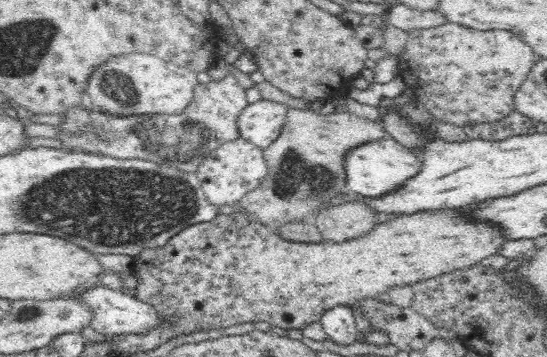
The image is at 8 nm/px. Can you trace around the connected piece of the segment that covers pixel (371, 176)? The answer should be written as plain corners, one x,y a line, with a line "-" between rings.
387,137
377,143
367,143
346,155
346,187
348,191
359,193
366,199
381,197
385,194
396,192
395,189
403,187
409,177
415,177
419,173
422,160
420,155
409,150
392,137

